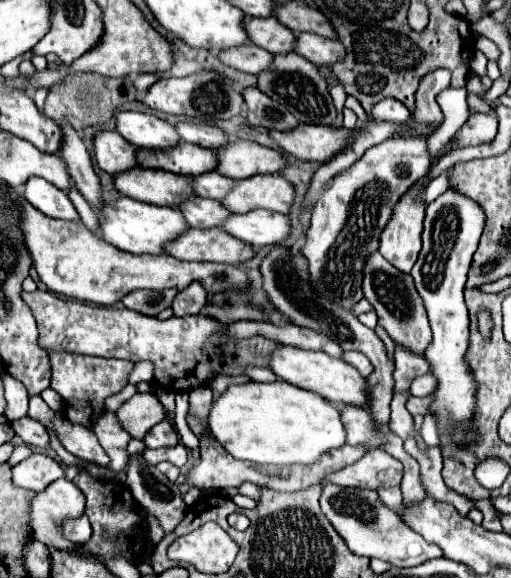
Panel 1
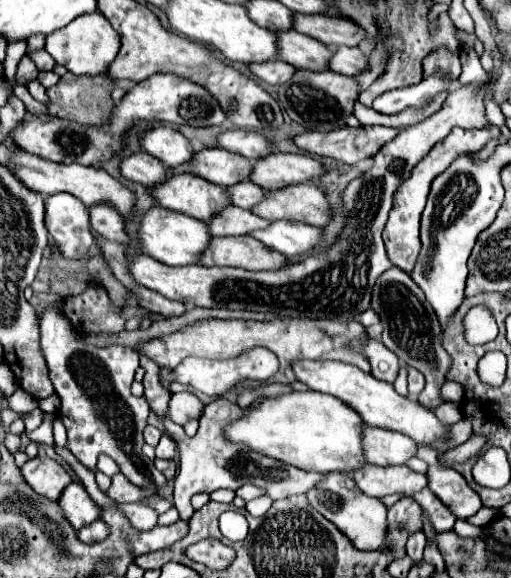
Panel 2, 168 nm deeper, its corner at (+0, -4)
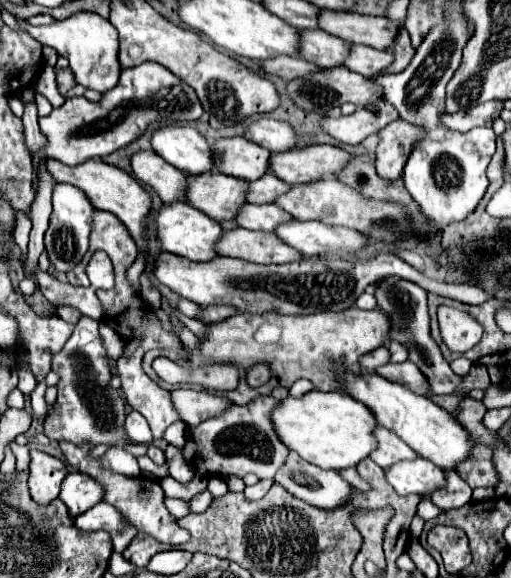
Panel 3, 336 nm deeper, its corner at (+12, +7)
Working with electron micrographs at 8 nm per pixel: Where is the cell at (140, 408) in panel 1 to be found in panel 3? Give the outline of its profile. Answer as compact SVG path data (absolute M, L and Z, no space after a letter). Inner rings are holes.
M176 388L170 392L172 396L172 404L176 408L176 412L180 414L180 418L194 428L196 424L200 424L202 420L220 414L226 406L230 406L230 402L226 398L220 396L212 396L208 392L196 392L196 390L184 390L184 388Z

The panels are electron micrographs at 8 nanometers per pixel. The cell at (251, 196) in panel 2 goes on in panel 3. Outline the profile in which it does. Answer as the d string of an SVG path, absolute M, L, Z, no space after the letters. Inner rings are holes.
M264 174L254 182L248 182L246 202L252 204L272 204L280 194L284 194L290 186L278 180L274 174Z

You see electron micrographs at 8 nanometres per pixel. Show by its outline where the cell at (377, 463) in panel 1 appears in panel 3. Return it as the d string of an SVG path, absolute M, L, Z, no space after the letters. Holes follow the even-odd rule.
M418 456L416 460L402 460L384 470L386 480L398 494L426 494L444 486L444 472L436 464Z

